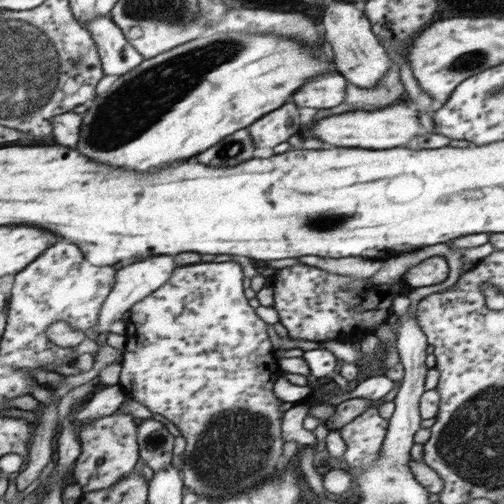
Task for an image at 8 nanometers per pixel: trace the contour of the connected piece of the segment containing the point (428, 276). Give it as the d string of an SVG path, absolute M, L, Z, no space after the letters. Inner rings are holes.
M431 256L410 267L404 273L402 281L414 288L432 286L442 284L448 278L448 272L448 260L444 256Z

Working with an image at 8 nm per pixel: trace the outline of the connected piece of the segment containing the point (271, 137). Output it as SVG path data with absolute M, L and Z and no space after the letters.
M290 102L290 106L282 106L282 110L274 110L274 114L266 114L247 129L250 132L255 148L274 148L286 142L290 136L298 132L300 112Z

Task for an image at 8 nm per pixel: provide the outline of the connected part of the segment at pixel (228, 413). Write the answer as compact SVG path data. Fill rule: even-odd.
M235 261L225 262L205 262L196 266L180 266L172 272L172 276L166 284L160 286L152 294L146 296L130 308L130 318L126 322L125 337L126 342L123 350L123 360L121 362L121 373L119 376L119 386L127 394L128 398L138 401L148 407L153 413L161 414L172 422L186 439L186 449L184 449L184 459L182 459L181 474L183 483L187 491L210 499L220 499L226 496L236 496L252 486L257 486L276 476L274 472L278 470L278 464L282 460L284 452L284 437L282 437L282 416L284 412L280 406L284 404L282 400L276 398L274 394L274 382L280 378L280 367L278 360L274 358L274 346L272 340L266 332L266 324L262 318L256 316L254 308L248 304L248 298L244 296L242 288L242 268Z

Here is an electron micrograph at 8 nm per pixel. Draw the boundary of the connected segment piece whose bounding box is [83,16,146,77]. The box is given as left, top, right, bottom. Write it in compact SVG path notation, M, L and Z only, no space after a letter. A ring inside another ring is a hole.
M98 16L83 26L90 30L97 43L99 57L105 62L106 75L123 76L146 60L110 16Z

